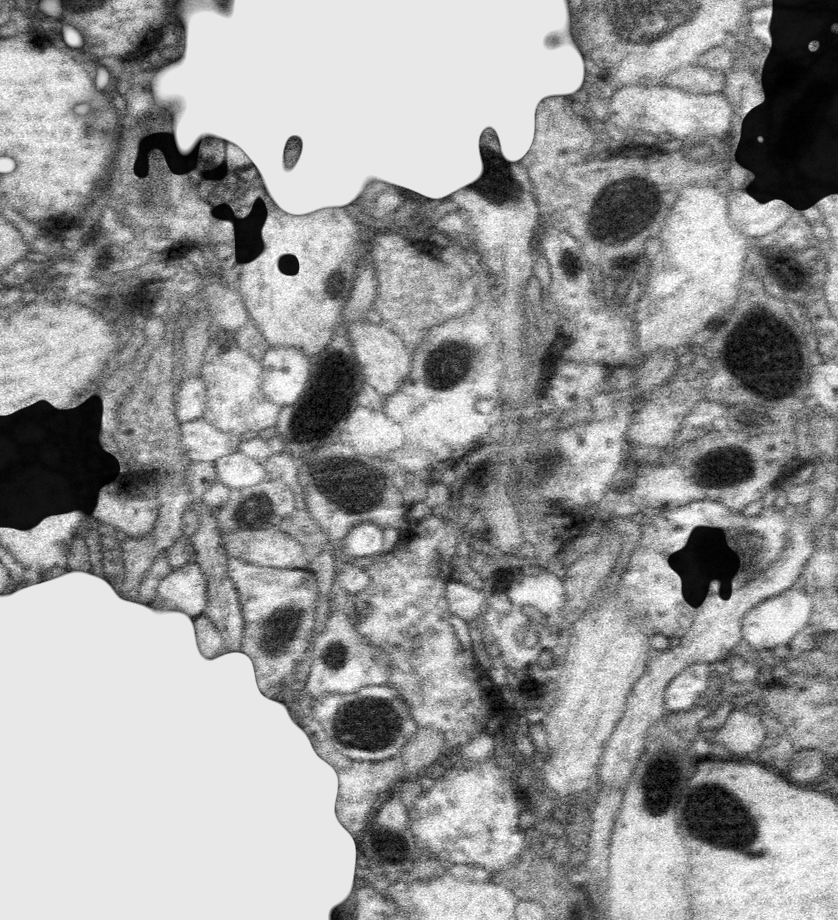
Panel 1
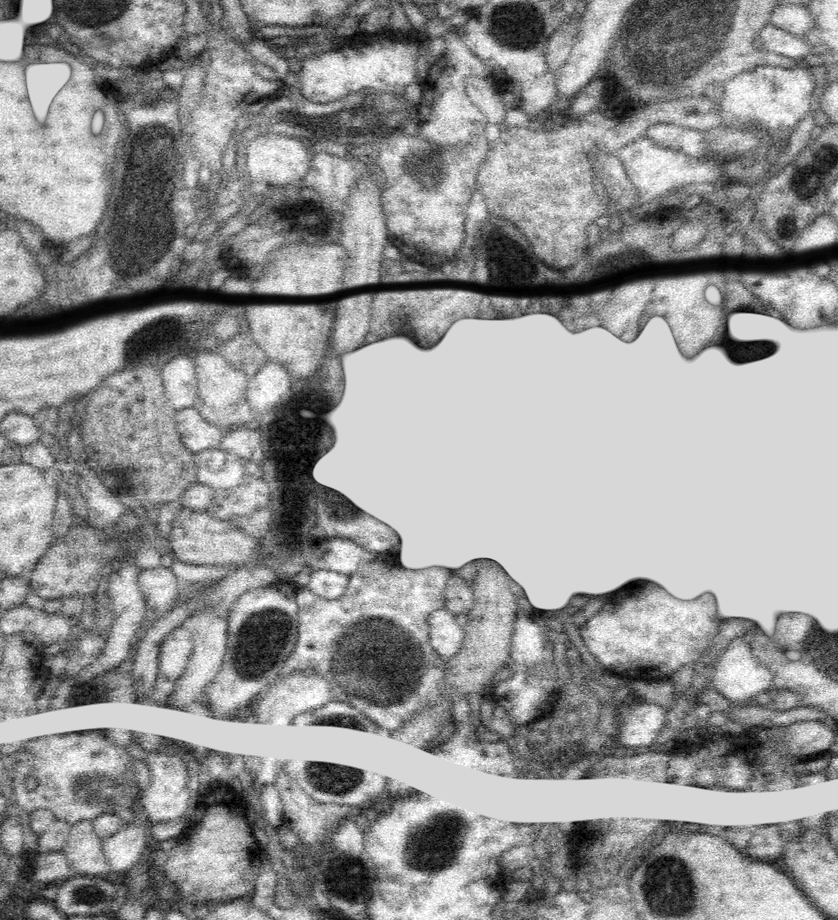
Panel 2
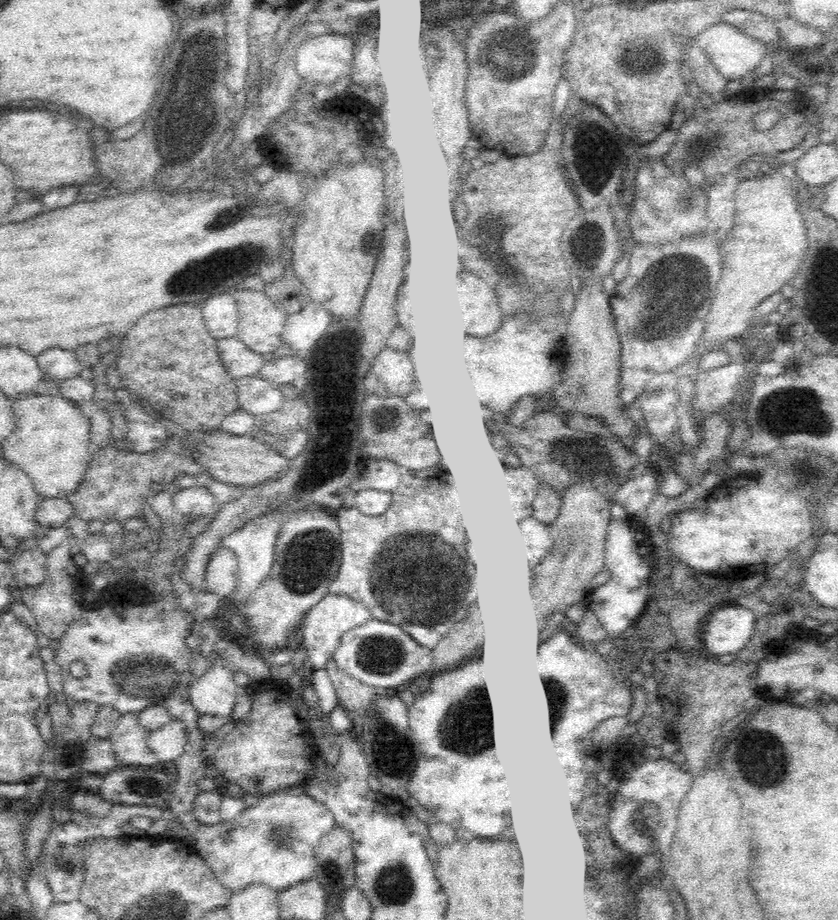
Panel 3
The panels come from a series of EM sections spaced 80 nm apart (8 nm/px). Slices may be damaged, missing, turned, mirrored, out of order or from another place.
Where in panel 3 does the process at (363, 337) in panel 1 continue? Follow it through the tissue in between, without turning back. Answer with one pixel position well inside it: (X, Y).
(470, 305)

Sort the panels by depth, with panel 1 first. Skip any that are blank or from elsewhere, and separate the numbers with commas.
1, 2, 3

